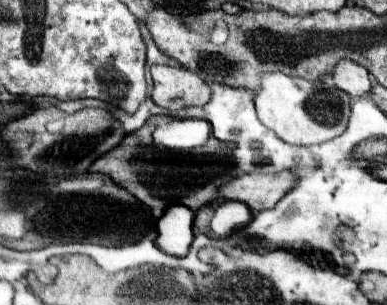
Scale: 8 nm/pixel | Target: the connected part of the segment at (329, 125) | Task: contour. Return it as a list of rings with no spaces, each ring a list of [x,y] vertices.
[[[264,73],[260,77],[254,107],[262,125],[290,145],[314,145],[334,139],[346,129],[350,117],[350,97],[334,87],[330,79],[308,81],[284,73]]]

